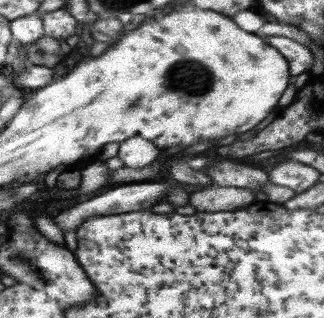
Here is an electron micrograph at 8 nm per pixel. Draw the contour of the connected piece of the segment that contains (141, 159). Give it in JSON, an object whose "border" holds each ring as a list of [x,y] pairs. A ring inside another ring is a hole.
{"border":[[[133,136],[128,140],[119,142],[118,158],[124,162],[124,166],[140,168],[150,164],[158,158],[162,152],[151,140],[141,136]]]}

